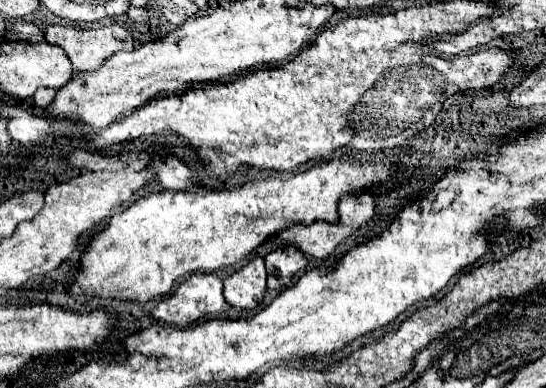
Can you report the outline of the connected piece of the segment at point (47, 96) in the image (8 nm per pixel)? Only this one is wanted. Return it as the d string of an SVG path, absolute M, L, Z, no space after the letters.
M39 89L35 95L33 95L33 101L37 107L47 107L57 95L57 89Z

